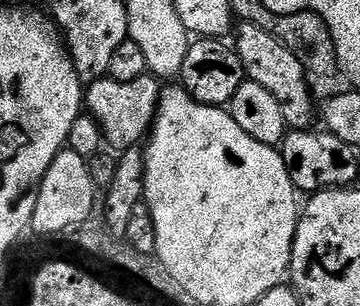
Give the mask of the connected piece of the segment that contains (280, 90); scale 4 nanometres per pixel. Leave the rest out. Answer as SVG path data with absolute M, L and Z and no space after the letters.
M241 24L235 30L235 37L234 48L242 59L245 78L258 83L258 87L266 87L266 91L270 91L270 95L278 99L289 130L311 130L313 128L312 89L308 86L310 74L298 59L298 55L294 55L294 51L290 51L290 47L283 45L277 37L270 35L270 31L257 25Z

